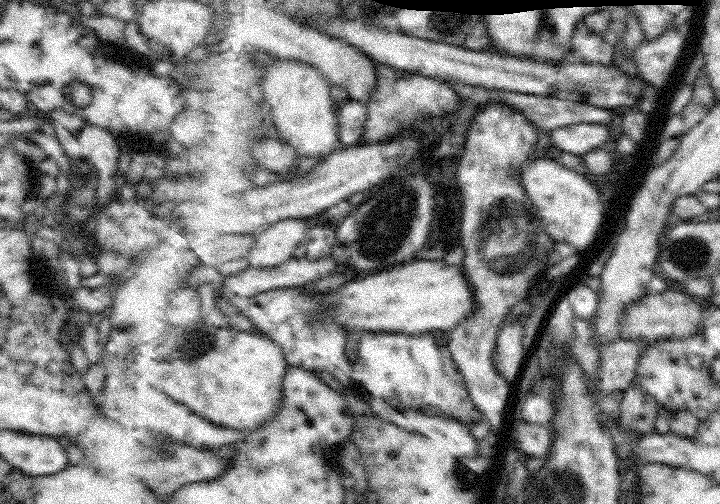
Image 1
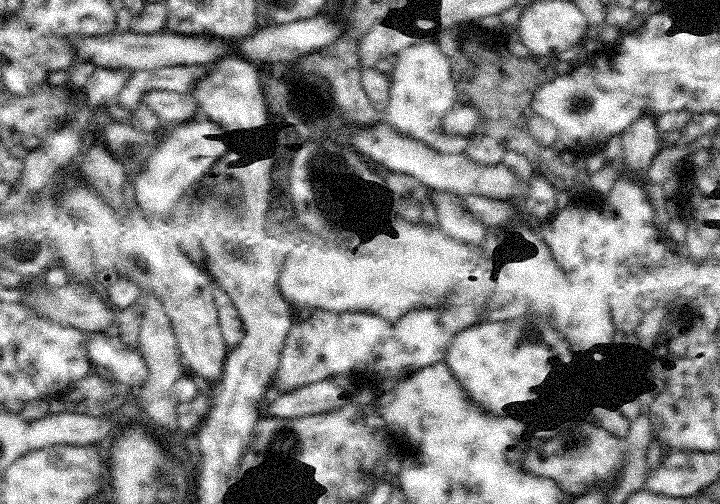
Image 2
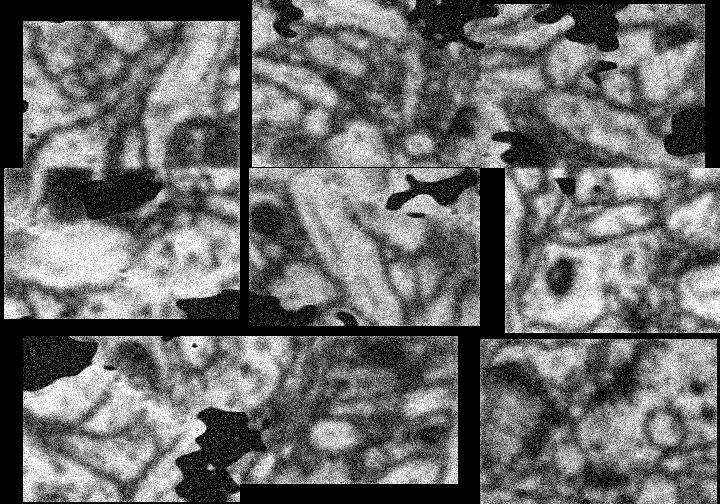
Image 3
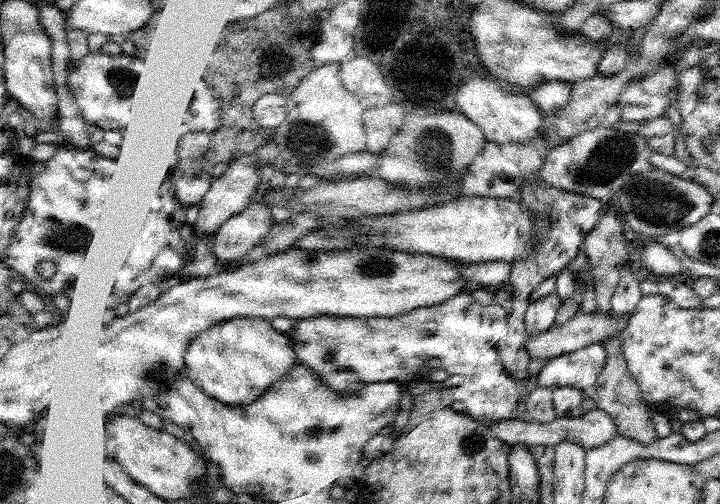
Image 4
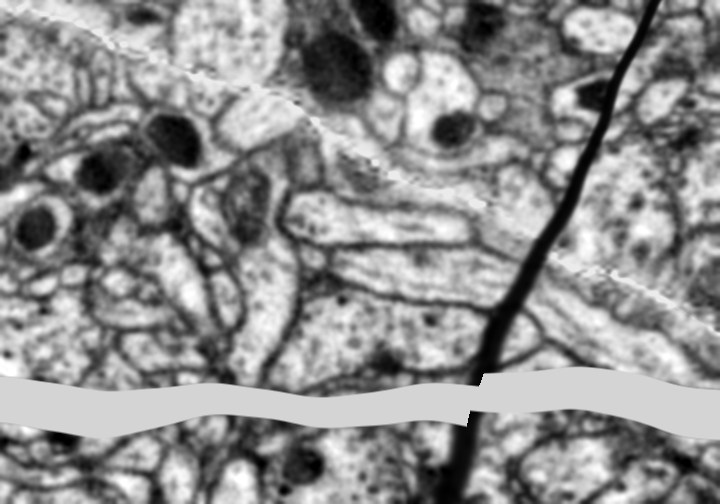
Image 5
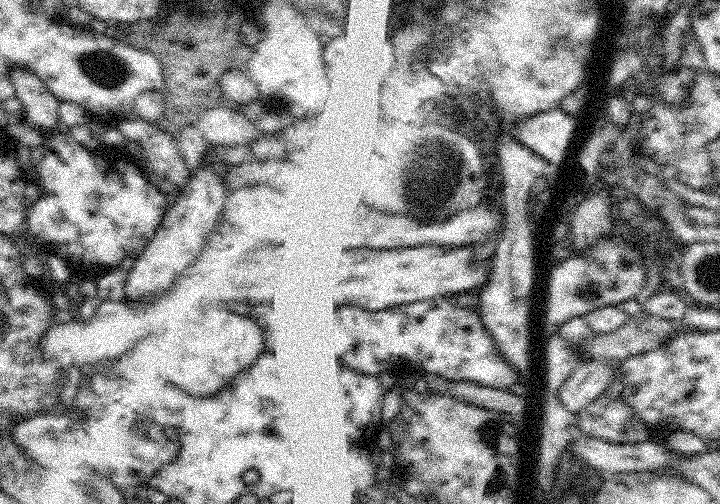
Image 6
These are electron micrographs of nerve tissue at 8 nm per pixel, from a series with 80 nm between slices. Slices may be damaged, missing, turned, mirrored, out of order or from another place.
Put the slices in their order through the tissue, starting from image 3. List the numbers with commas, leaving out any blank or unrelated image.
3, 1, 2, 6, 5, 4

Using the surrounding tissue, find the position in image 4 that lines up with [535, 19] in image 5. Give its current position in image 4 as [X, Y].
[243, 23]

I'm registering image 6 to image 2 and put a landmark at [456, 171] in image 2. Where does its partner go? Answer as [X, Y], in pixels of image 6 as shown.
[258, 143]

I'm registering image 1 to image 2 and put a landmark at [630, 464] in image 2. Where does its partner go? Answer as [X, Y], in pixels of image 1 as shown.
[101, 444]

